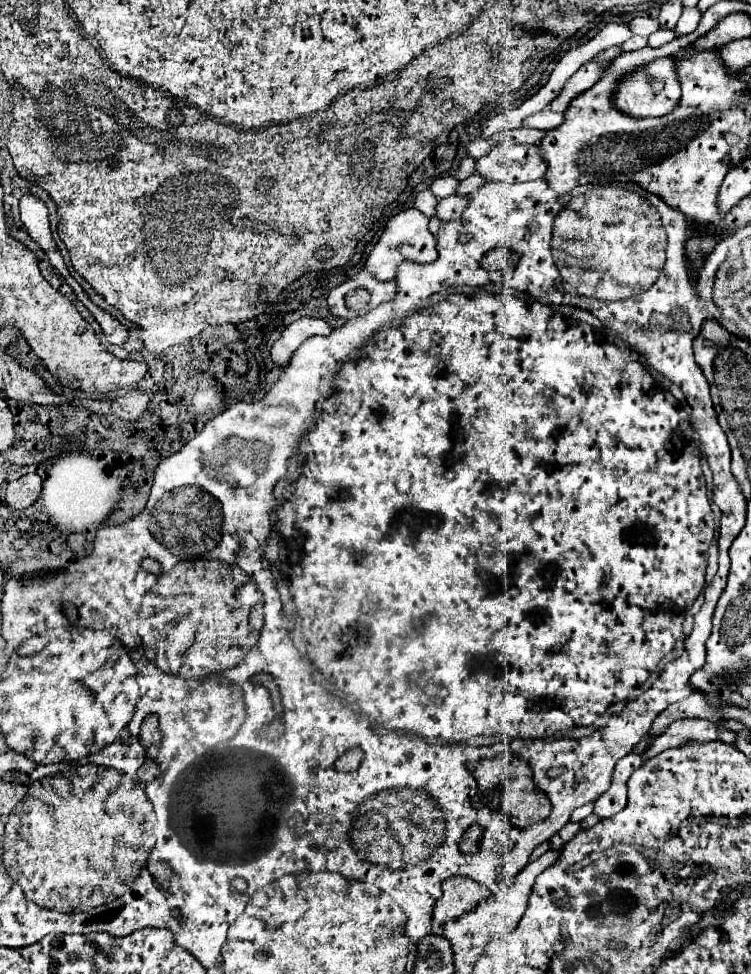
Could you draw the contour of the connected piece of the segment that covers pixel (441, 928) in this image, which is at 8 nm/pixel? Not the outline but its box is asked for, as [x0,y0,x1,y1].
[417,910,461,954]

